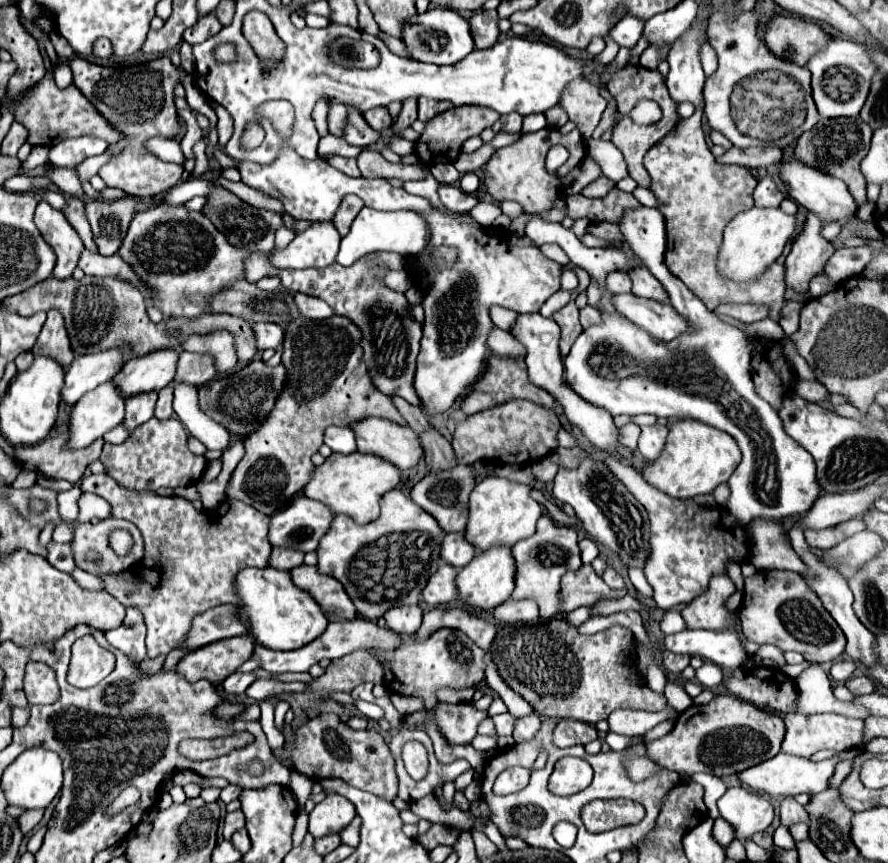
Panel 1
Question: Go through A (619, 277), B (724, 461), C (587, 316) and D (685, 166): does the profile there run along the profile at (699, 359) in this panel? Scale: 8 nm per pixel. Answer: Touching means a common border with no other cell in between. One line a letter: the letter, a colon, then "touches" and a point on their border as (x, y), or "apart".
A: touches (609, 274)
B: touches (724, 432)
C: touches (595, 323)
D: touches (670, 270)

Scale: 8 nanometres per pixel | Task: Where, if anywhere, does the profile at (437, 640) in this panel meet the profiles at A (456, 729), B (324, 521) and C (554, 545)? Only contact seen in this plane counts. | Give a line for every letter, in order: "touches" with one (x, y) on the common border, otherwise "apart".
A: touches (431, 708)
B: apart
C: apart

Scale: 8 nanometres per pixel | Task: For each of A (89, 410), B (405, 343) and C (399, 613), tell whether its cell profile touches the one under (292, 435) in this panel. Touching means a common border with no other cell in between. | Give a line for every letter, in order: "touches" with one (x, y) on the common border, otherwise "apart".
A: apart
B: touches (363, 354)
C: apart

